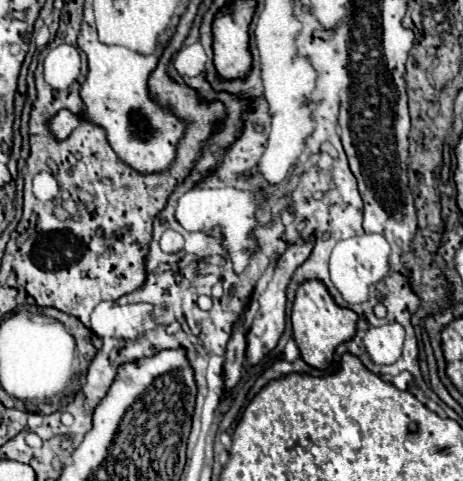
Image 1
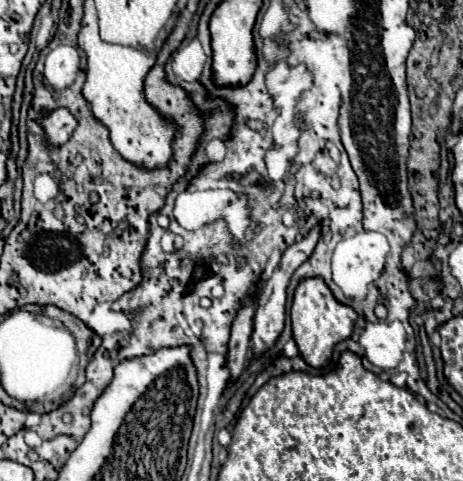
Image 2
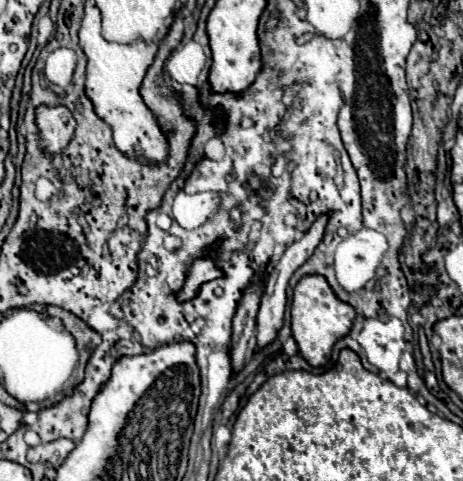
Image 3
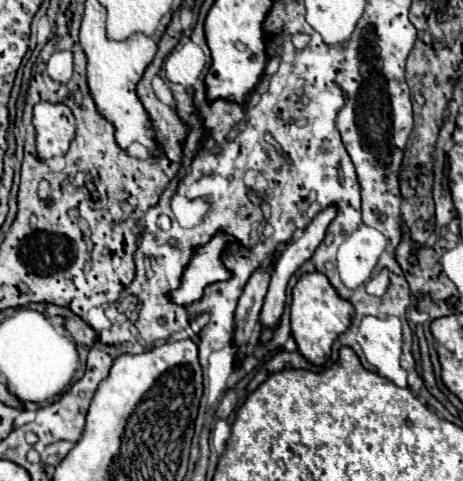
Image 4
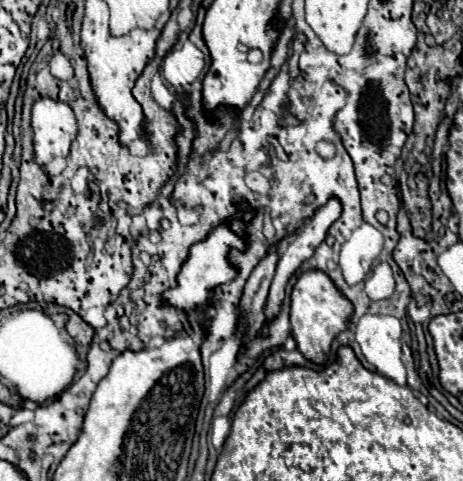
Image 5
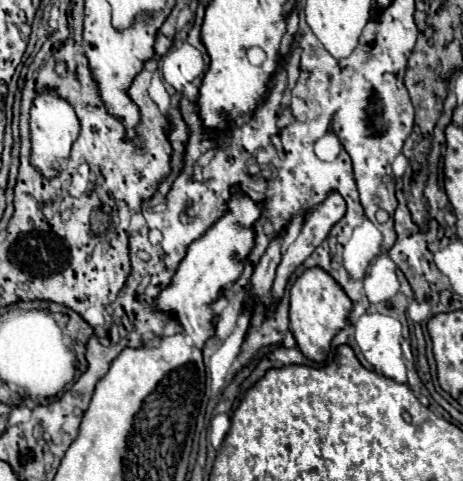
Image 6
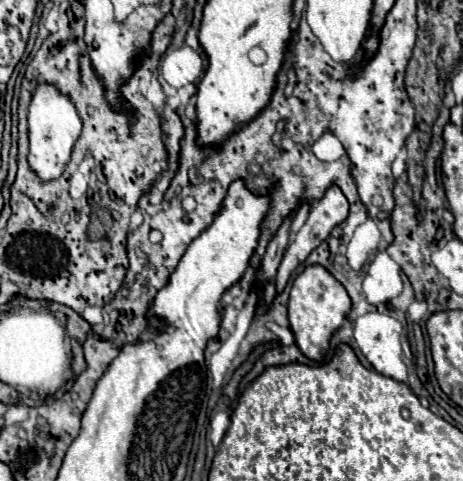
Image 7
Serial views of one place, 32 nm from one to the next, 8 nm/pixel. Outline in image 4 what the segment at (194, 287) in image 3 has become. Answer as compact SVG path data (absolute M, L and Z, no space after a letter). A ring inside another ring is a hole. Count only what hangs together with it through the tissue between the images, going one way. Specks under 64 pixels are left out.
M218 230L206 244L196 246L190 262L180 276L180 286L168 294L170 300L180 306L190 306L202 300L206 286L230 280L232 272L224 266L222 256L228 244L236 242L238 240L232 234L228 234L226 230Z

